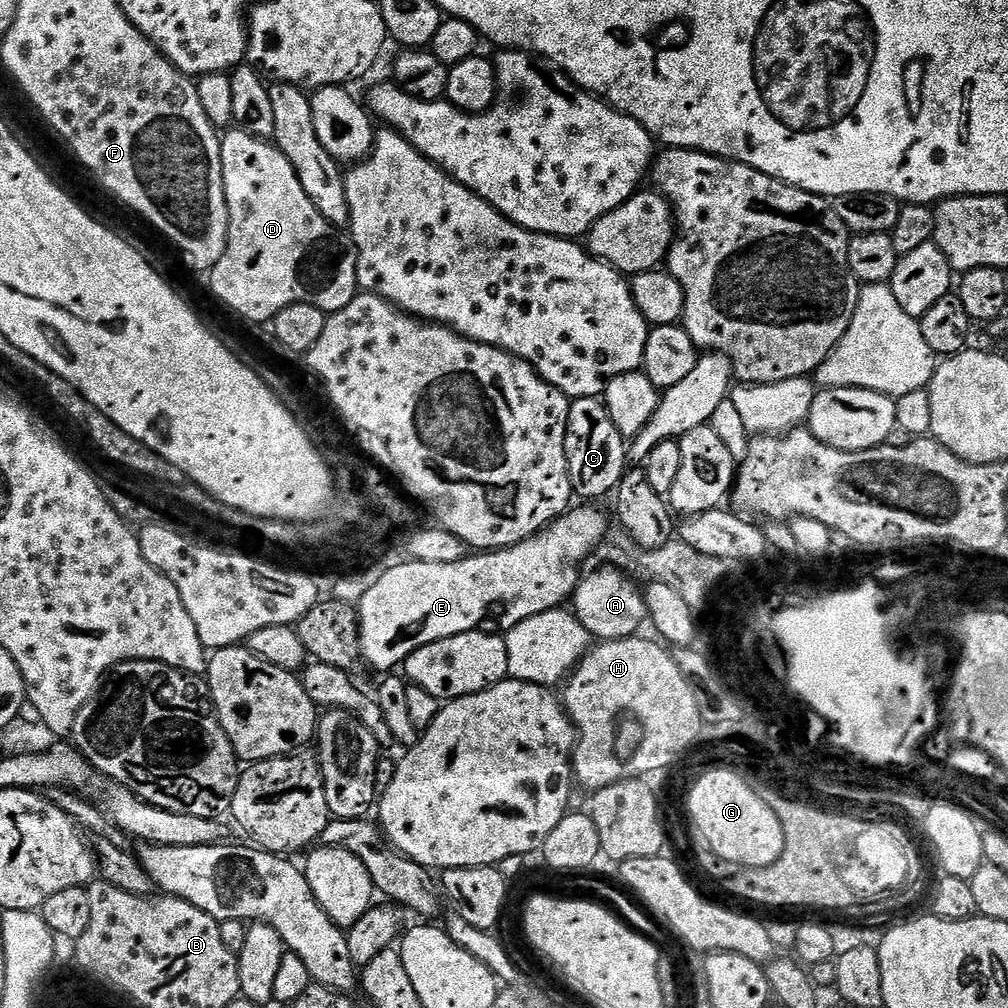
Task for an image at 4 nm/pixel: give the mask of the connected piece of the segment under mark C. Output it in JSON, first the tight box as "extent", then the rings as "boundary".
{"extent":[566,396,629,502],"boundary":[[[577,396],[568,406],[566,426],[566,462],[573,493],[581,501],[594,502],[598,496],[615,493],[629,463],[626,437],[610,418],[603,399]]]}

